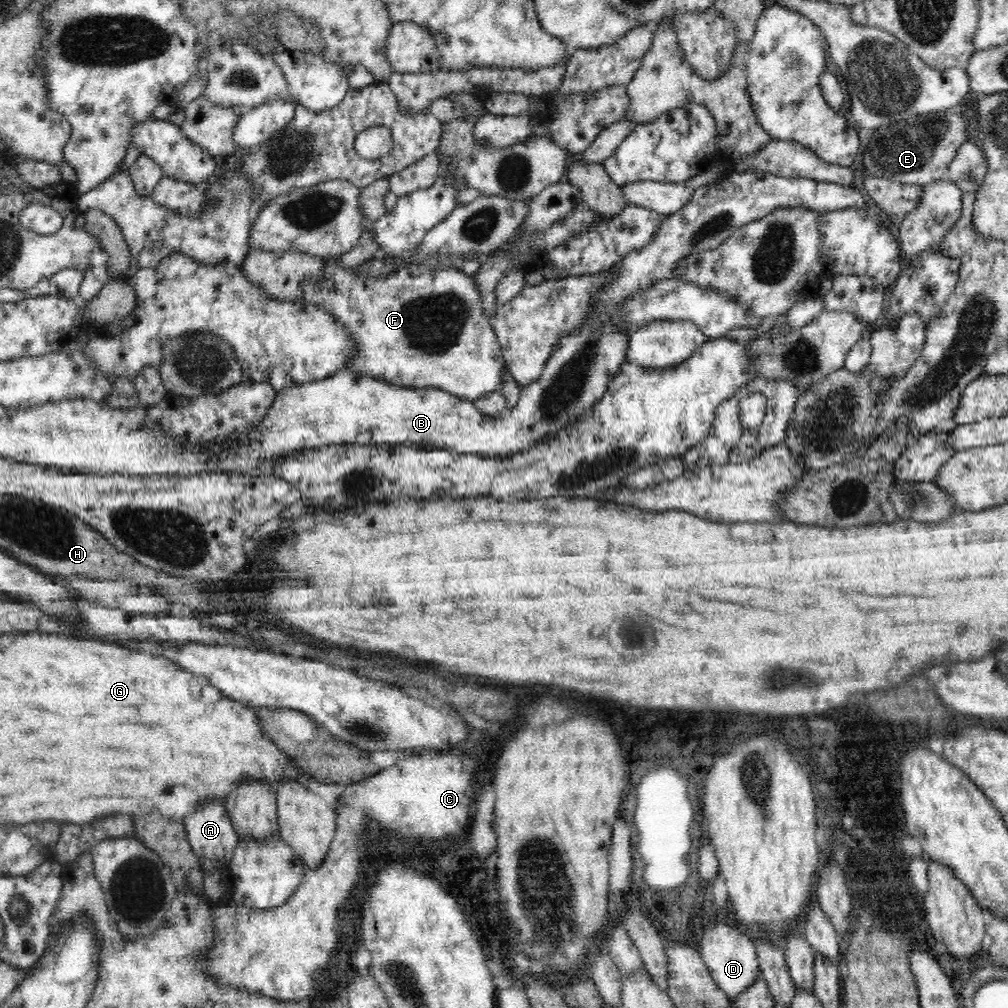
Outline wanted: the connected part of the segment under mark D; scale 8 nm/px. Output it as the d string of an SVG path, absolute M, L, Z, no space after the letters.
M721 916L718 922L708 922L704 926L704 934L701 940L701 958L710 970L714 982L733 1000L745 988L748 988L760 973L759 960L755 942L749 933L728 924Z

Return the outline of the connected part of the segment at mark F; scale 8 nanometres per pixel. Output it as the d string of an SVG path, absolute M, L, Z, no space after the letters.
M254 248L254 250L250 250L248 256L243 260L241 271L252 284L257 284L267 296L271 296L272 300L291 300L292 302L315 304L316 308L327 310L340 324L343 324L345 330L351 334L353 344L355 344L355 357L347 360L347 366L344 370L351 370L356 374L363 374L364 376L373 376L388 384L395 384L396 386L403 386L404 388L437 388L438 390L449 392L454 396L473 403L475 400L478 400L483 393L501 390L502 379L500 376L503 366L505 365L505 358L503 357L501 344L498 342L493 325L482 308L479 288L477 288L470 276L456 268L445 267L434 269L424 265L406 264L394 272L394 274L382 280L372 275L366 275L364 277L356 268L346 269L338 264L338 260L339 258L334 256L322 258L298 251L266 252L259 248Z

